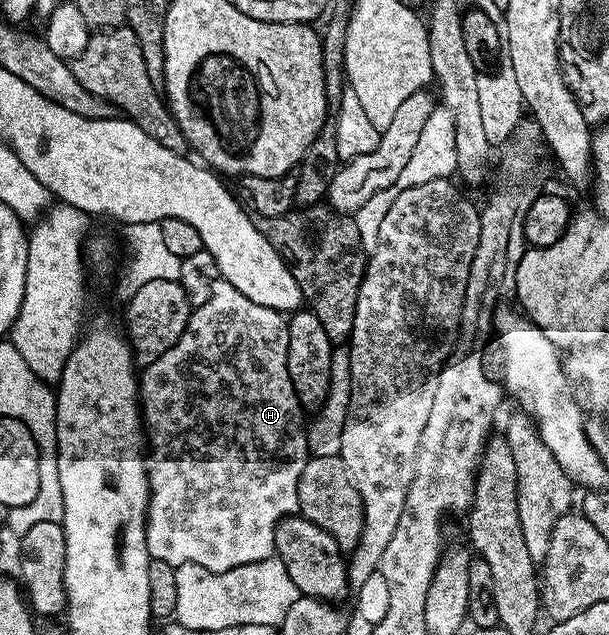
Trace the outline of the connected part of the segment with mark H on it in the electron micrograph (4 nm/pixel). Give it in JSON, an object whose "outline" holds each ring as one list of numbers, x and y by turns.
{"outline":[[224,282,213,285,207,301,203,305,192,308,189,312,187,329,183,337,159,361,144,368,139,375,139,402,143,430,147,436,147,470,149,473,149,508,145,514,145,536,150,559,167,561,167,565,177,568,179,565,194,563,203,565,211,573,223,573,235,569,239,565,251,565,255,561,263,561,274,554,275,529,281,519,298,514,299,505,299,473,303,473,303,465,310,458,305,440,306,424,301,424,303,408,297,400,295,389,291,385,291,377,287,373,287,329,286,316,274,307,255,305,243,293,227,290]]}

